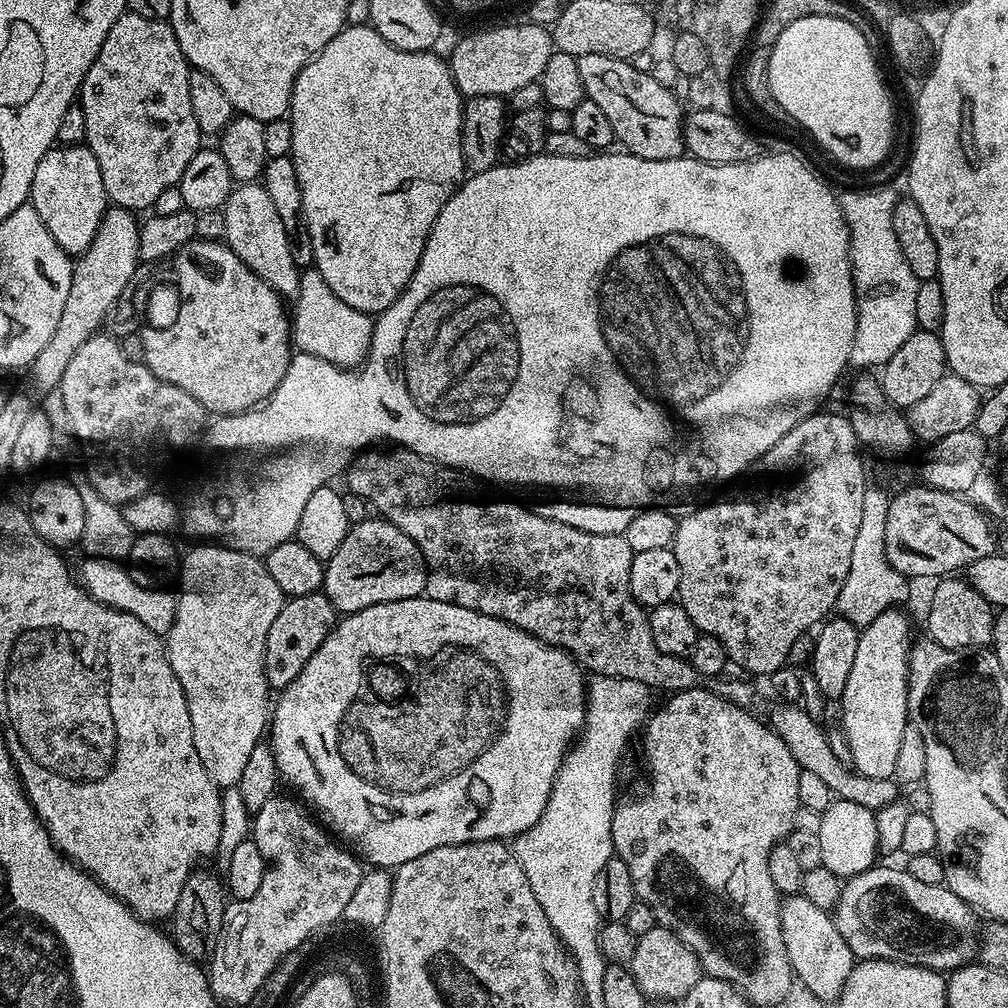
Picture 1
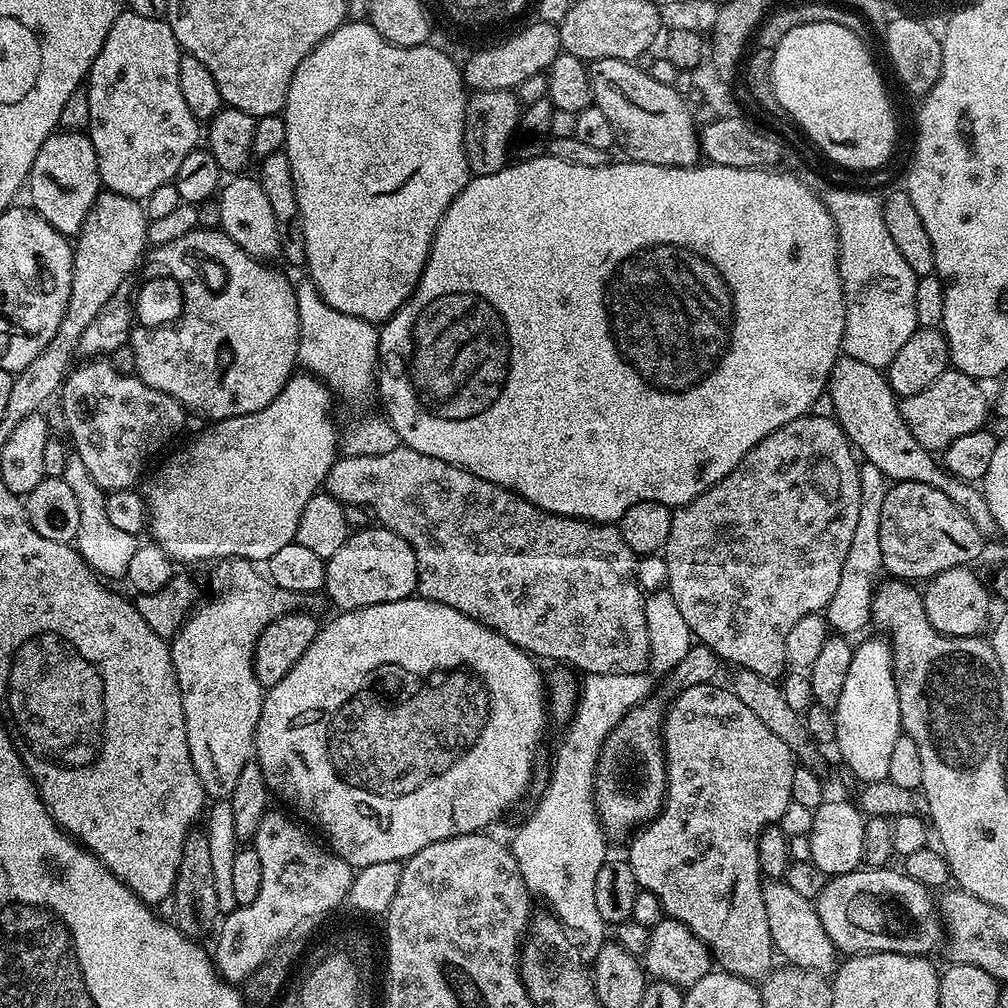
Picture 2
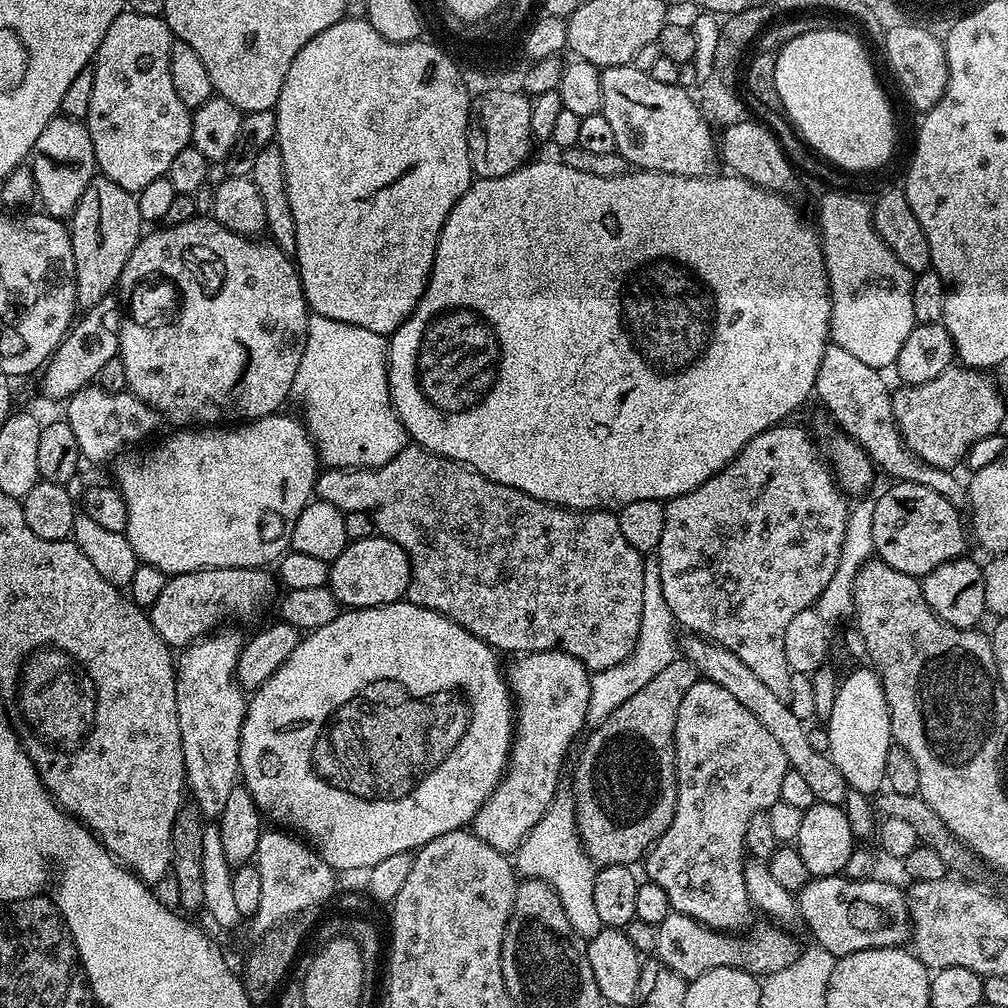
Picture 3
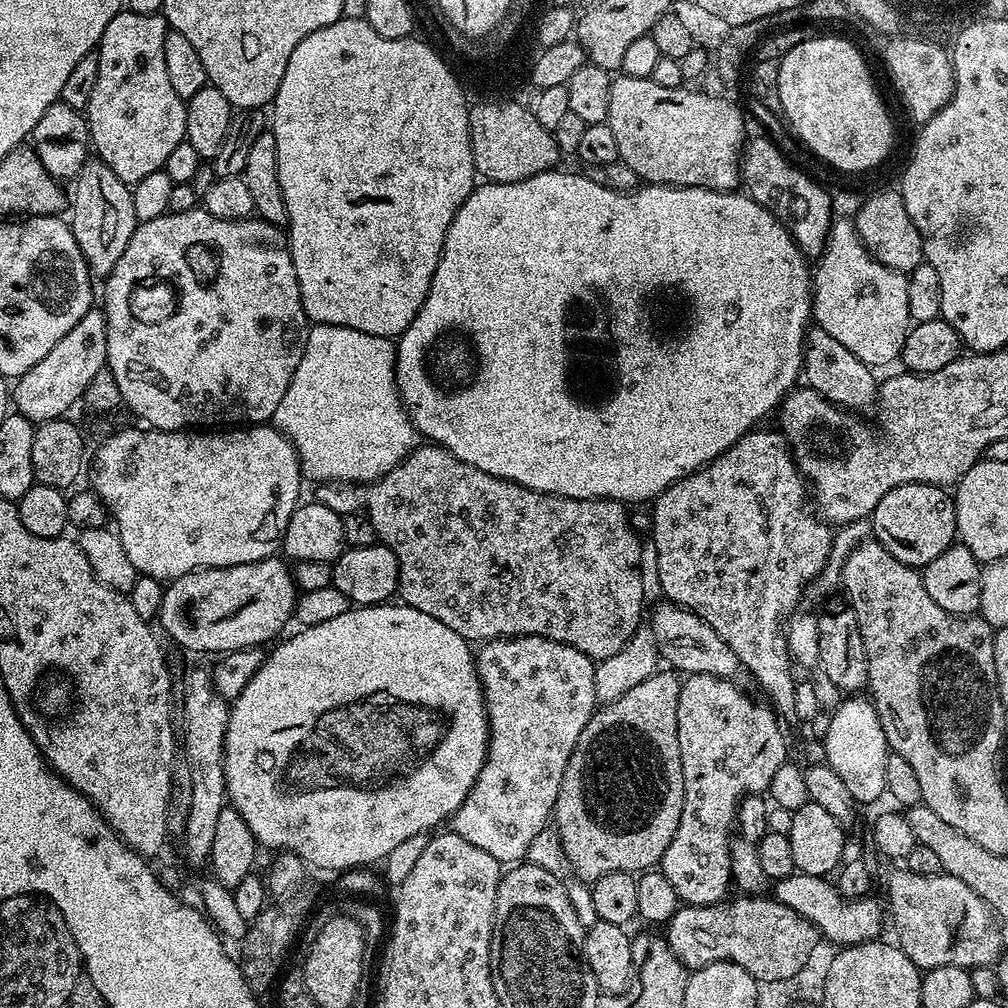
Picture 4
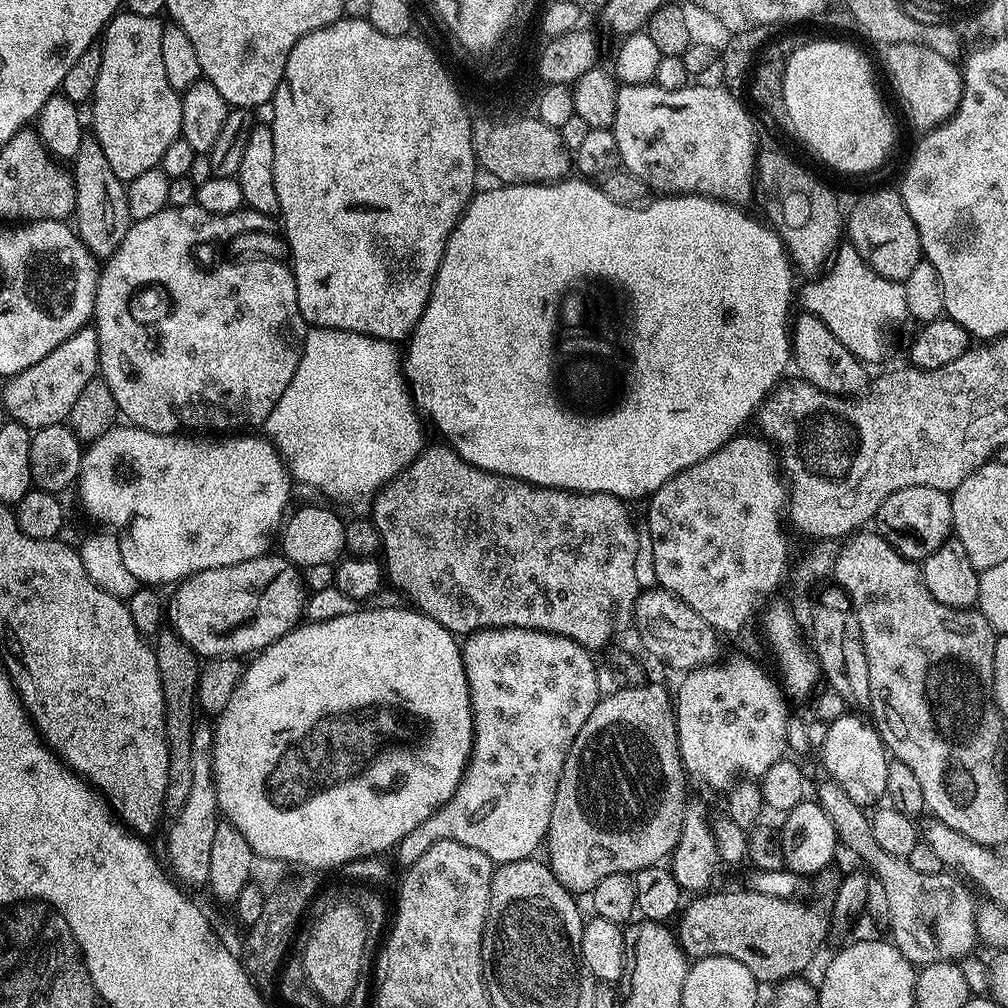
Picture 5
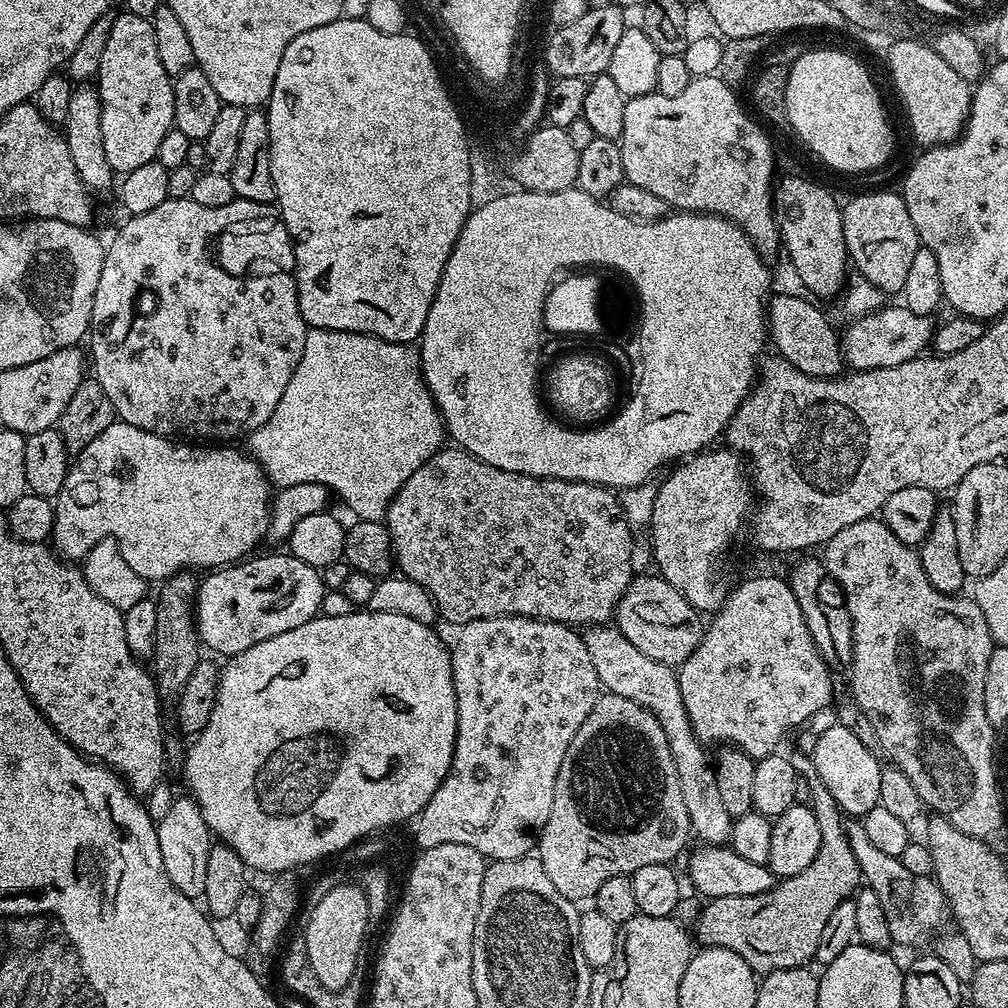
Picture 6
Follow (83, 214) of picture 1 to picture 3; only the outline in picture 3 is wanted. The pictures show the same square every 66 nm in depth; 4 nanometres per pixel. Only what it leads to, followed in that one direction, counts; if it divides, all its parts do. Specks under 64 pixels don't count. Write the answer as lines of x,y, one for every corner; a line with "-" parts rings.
55,116
46,130
38,134
36,147
30,153
30,171
36,182
36,196
44,203
43,211
57,218
71,217
86,186
98,172
87,123

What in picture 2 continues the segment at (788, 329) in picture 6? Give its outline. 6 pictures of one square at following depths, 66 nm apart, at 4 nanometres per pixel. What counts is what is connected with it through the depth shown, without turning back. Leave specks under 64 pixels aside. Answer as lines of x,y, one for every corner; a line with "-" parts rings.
841,355
828,379
827,399
832,399
831,411
840,428
848,436
853,449
865,461
874,463
889,481
922,482
926,486
934,486
978,526
978,534
986,538
1001,535
1000,528
994,522
994,514
990,514
990,506
986,506
983,487
970,480
959,480
949,474
947,468
933,453
921,446
918,438
910,430
910,426
900,413
900,400
883,371
868,366
857,358

